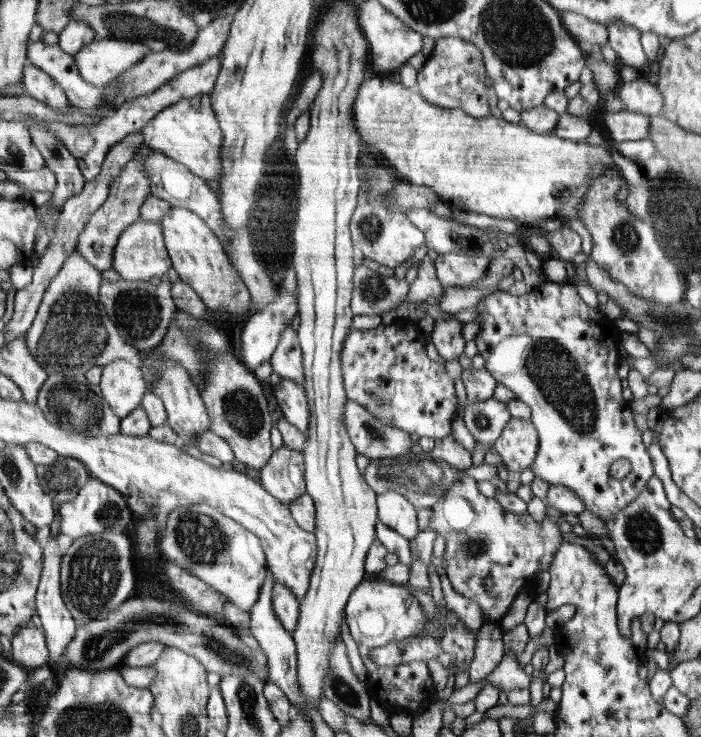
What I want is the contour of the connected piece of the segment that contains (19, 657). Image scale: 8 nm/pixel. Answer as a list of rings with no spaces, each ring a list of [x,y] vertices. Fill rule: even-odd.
[[[32,619],[20,623],[11,642],[11,661],[24,667],[26,671],[32,672],[34,669],[47,666],[50,662],[45,633],[36,627]]]

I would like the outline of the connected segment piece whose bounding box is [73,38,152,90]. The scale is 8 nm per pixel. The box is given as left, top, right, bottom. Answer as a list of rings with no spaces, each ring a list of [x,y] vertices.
[[[97,38],[73,57],[76,68],[85,82],[102,90],[106,84],[112,83],[128,68],[141,62],[151,50],[151,44],[145,41]]]

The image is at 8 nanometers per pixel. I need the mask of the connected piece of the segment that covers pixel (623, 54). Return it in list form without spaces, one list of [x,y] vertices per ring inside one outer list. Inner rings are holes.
[[[622,22],[607,25],[610,46],[616,51],[618,61],[636,68],[639,72],[648,58],[641,45],[641,33]]]

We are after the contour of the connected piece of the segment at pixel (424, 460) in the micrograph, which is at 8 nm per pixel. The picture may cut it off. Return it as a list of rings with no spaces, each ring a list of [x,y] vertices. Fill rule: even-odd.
[[[421,454],[420,456],[406,456],[402,458],[390,459],[370,459],[364,472],[364,480],[371,485],[377,494],[384,494],[386,490],[396,490],[398,494],[406,496],[407,502],[410,502],[416,510],[418,508],[432,508],[448,490],[450,485],[454,485],[456,479],[460,480],[460,473],[466,473],[474,477],[477,481],[490,480],[498,474],[497,465],[488,465],[483,463],[480,466],[472,466],[466,470],[456,469],[446,462],[439,462],[432,459],[429,455]]]

